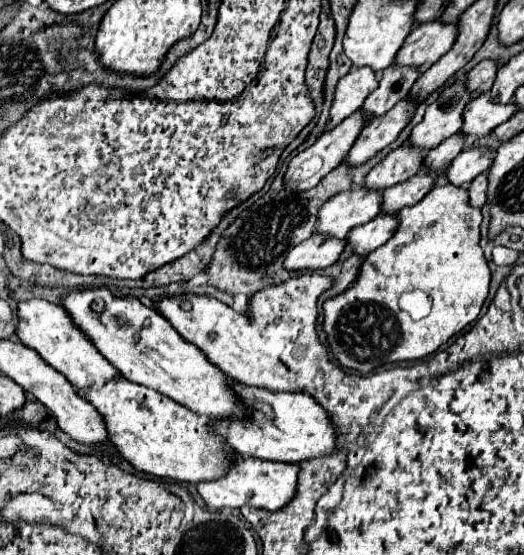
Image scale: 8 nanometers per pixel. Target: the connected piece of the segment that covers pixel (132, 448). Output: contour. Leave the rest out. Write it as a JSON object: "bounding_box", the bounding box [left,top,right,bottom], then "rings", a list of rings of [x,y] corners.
{"bounding_box":[79,377,233,483],"rings":[[[119,377],[103,387],[79,389],[79,395],[97,407],[111,445],[137,471],[161,479],[199,483],[225,475],[225,469],[229,469],[233,449],[227,447],[221,437],[213,435],[207,417],[199,417],[149,387]]]}

